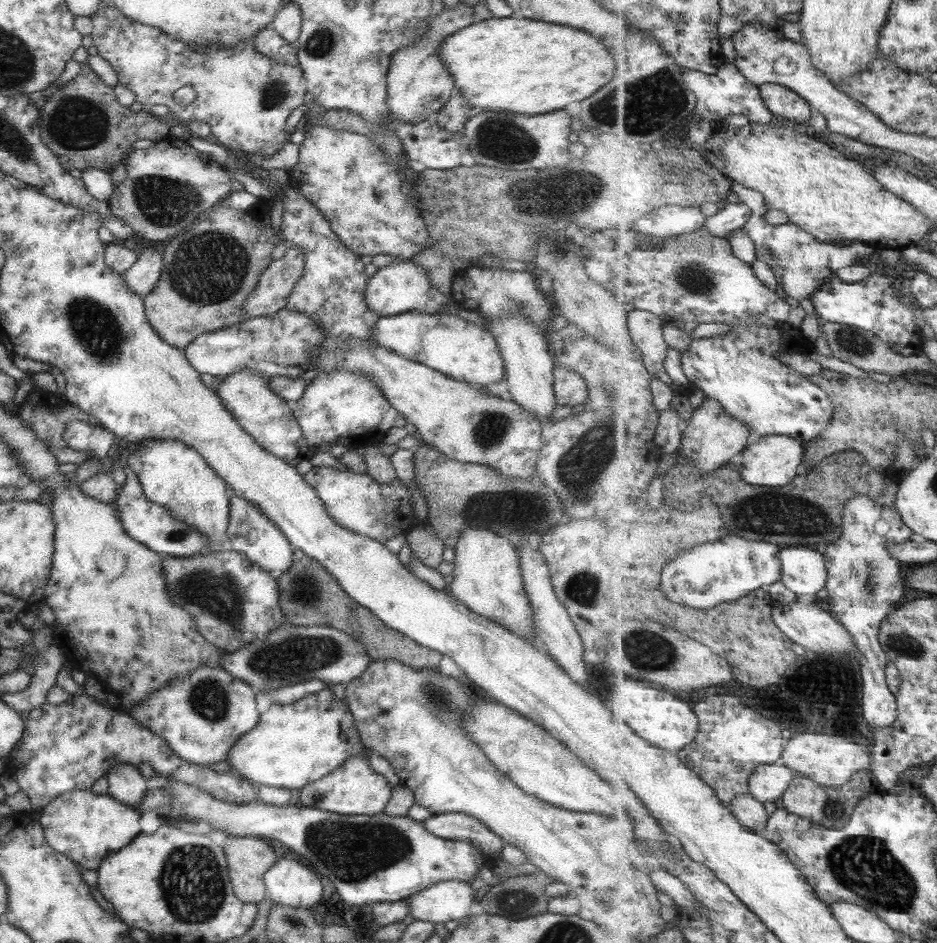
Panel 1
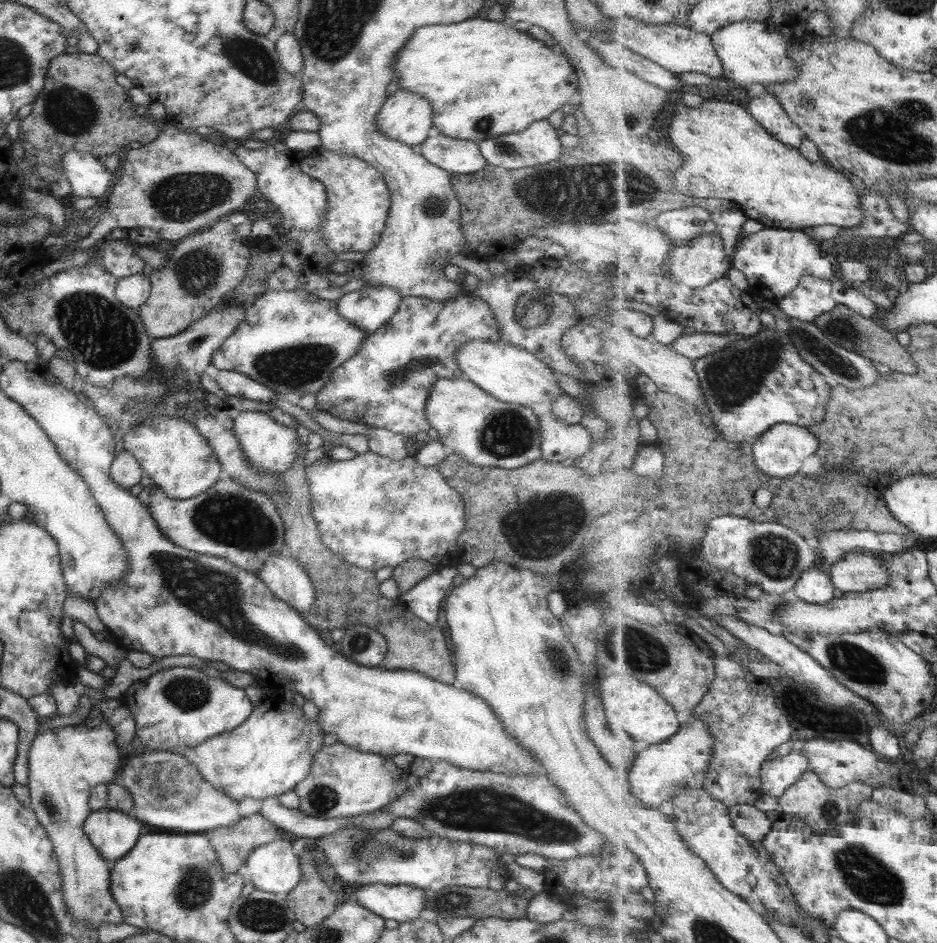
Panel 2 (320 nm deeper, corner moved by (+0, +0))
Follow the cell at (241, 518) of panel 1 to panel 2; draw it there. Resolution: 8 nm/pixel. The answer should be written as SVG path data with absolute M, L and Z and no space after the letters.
M287 548L263 561L257 576L273 596L298 613L307 612L313 607L313 585L305 570L289 555Z

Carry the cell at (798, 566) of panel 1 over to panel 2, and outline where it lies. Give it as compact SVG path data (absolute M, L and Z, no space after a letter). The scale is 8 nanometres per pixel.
M826 566L805 571L793 592L809 604L825 605L835 599L835 586Z

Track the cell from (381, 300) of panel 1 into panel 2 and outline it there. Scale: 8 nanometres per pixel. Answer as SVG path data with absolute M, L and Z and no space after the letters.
M366 284L341 295L335 303L341 318L369 335L389 320L400 300L400 294L392 288Z

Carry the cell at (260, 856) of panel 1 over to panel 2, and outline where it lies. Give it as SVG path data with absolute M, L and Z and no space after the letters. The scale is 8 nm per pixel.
M255 813L242 816L231 826L214 828L209 834L208 843L221 870L235 873L254 848L277 837L277 827Z

